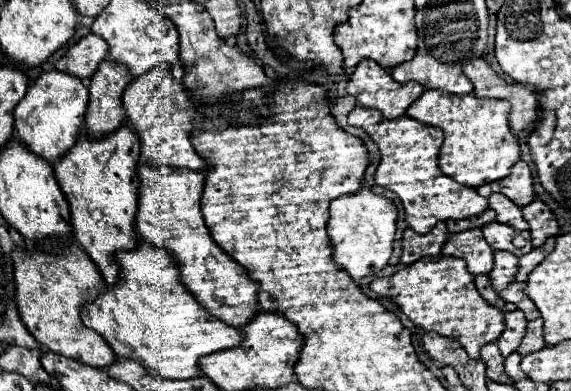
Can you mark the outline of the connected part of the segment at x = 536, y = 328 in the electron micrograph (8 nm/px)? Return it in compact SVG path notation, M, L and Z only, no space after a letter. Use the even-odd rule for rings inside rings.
M532 320L528 322L528 328L526 328L526 336L522 340L522 344L518 346L518 354L526 356L526 354L532 354L532 352L538 352L542 350L546 344L544 344L544 336L542 336L542 320Z

